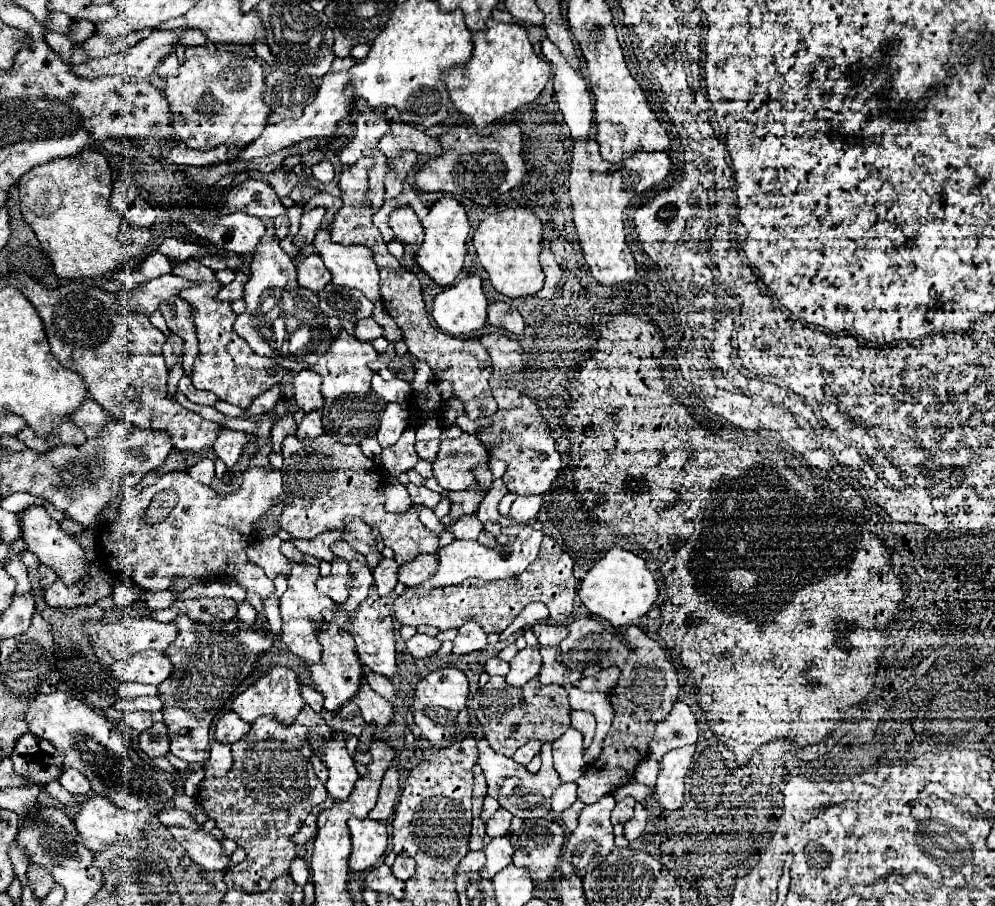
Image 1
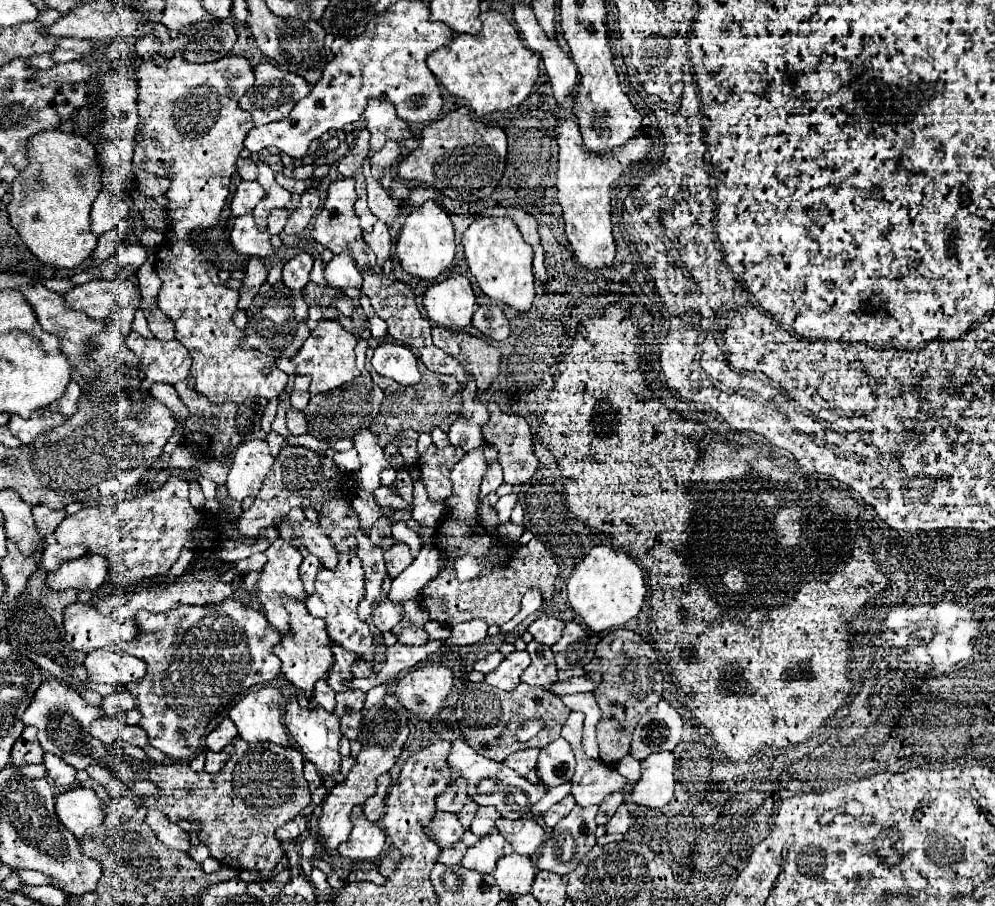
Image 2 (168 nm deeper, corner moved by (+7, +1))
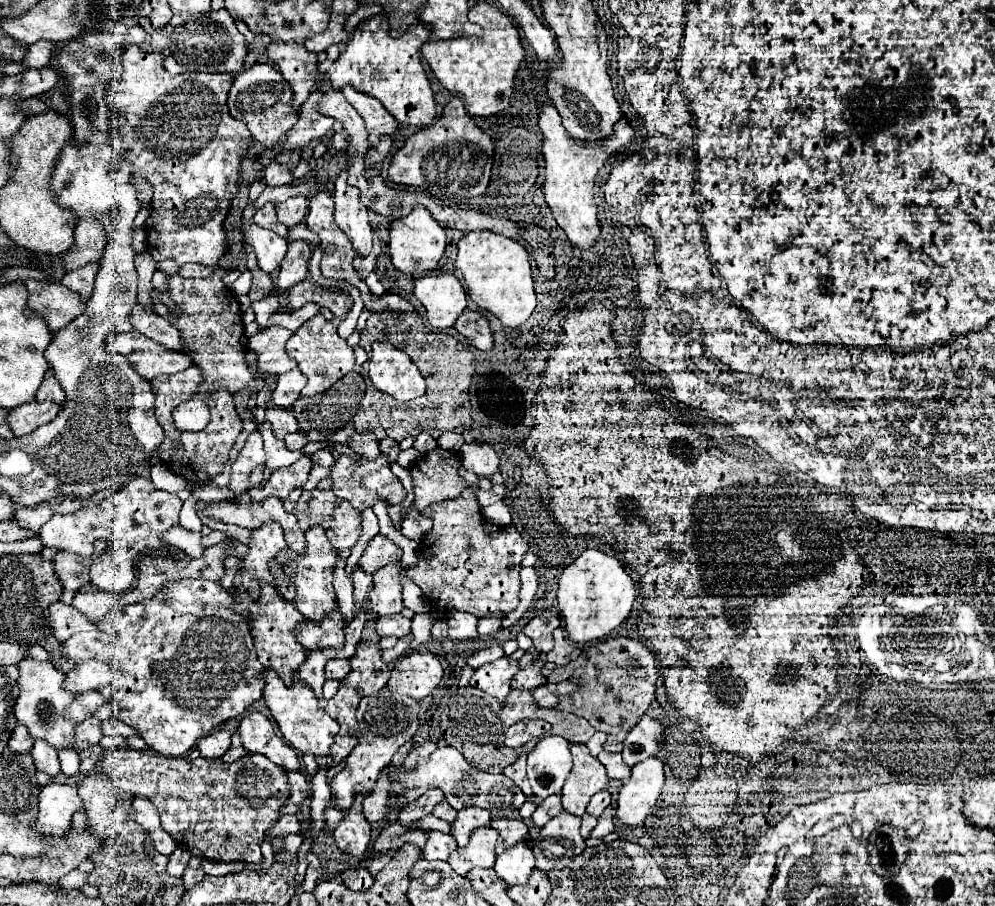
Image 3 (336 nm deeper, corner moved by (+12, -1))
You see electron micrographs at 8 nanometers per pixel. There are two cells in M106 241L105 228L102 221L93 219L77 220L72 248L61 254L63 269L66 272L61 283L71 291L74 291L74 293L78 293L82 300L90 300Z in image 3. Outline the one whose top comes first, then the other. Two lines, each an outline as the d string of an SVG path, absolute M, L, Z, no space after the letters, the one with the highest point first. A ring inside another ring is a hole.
M77 220L72 248L61 254L65 272L79 269L90 262L101 261L106 241L102 221Z
M99 262L87 263L79 269L67 271L61 283L74 293L78 293L82 300L90 300L99 269Z

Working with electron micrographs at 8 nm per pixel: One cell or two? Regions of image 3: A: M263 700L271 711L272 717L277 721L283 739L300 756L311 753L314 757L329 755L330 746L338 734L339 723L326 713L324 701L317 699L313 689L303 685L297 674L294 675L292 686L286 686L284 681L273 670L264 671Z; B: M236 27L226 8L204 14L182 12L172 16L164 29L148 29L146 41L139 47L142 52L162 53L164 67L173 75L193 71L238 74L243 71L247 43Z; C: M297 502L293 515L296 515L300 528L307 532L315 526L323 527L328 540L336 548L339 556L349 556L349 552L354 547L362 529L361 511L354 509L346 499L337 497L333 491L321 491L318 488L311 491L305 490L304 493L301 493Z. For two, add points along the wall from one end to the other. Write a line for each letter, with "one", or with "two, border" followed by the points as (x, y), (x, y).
A: one
B: one
C: one

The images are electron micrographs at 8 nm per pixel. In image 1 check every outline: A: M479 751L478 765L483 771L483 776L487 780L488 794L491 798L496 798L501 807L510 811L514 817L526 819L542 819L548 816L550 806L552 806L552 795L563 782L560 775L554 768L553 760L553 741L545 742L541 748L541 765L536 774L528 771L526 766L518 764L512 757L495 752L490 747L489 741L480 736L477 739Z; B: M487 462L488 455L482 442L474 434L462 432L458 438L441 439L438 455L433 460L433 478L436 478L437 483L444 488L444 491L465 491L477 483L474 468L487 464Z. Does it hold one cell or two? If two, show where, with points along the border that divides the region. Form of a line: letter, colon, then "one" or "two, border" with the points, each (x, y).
A: one
B: one

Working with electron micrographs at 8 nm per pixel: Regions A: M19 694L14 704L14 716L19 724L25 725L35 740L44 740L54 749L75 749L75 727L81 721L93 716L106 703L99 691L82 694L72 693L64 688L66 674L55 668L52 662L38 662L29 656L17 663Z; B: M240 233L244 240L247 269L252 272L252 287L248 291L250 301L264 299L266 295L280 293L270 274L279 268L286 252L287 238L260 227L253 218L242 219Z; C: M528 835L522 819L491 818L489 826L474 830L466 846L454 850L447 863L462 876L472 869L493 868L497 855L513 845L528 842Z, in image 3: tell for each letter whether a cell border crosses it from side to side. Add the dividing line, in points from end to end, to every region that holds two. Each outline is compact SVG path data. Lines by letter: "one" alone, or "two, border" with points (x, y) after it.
A: two, border (78, 694), (65, 710), (65, 716), (77, 723)
B: two, border (246, 245), (253, 250), (258, 266), (269, 274)
C: two, border (489, 826), (498, 833), (494, 845), (494, 851), (497, 854)

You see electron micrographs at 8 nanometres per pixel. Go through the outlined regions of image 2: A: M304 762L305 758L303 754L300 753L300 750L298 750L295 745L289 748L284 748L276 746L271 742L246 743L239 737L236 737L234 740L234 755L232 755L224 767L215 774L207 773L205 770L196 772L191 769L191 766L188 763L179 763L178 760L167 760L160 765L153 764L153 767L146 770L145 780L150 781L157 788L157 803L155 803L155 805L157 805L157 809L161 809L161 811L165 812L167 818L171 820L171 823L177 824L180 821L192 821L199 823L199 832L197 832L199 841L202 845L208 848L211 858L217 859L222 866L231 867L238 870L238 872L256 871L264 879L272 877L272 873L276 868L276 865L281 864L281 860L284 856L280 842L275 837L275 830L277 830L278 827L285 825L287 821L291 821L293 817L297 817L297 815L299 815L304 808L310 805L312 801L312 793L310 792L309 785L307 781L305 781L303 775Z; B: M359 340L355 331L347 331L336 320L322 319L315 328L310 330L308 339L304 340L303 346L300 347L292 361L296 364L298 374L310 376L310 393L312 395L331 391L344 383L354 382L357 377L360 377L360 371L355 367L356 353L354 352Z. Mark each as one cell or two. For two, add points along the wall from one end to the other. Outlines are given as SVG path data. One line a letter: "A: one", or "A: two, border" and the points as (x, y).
A: one
B: one

